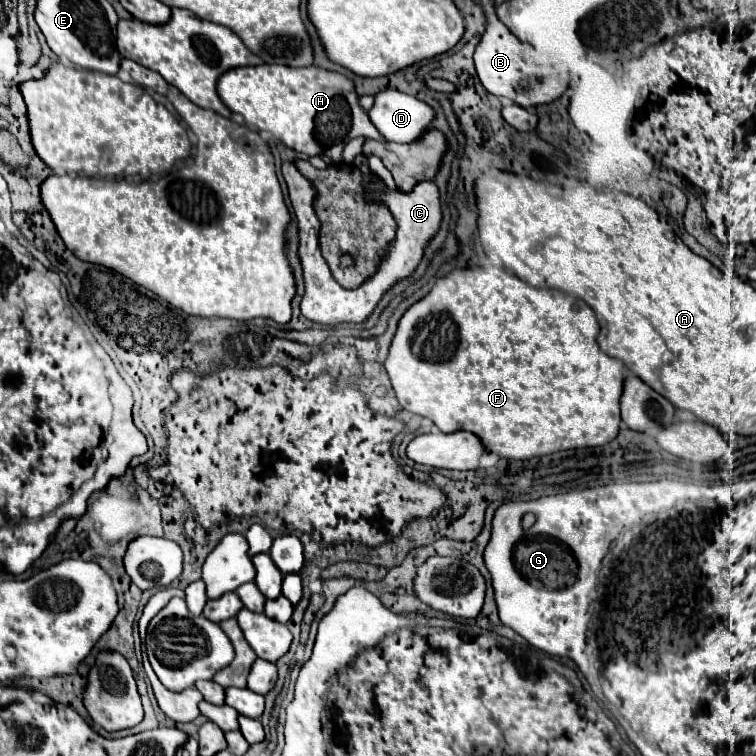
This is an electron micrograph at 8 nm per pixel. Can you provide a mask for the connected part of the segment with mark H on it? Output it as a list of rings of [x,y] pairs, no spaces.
[[[256,65],[230,69],[218,79],[222,103],[244,117],[244,123],[256,131],[268,131],[286,147],[308,157],[328,157],[342,163],[342,151],[354,137],[380,141],[376,127],[358,105],[352,81],[342,73],[318,69],[314,65],[290,69],[284,65]]]

